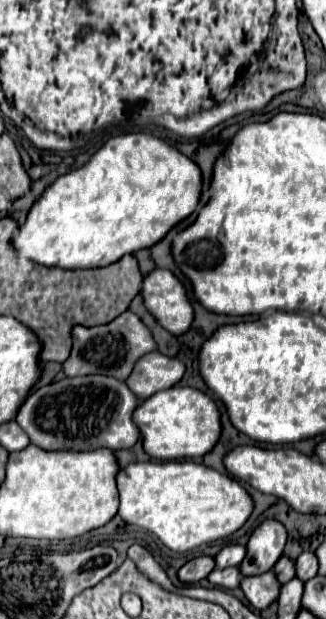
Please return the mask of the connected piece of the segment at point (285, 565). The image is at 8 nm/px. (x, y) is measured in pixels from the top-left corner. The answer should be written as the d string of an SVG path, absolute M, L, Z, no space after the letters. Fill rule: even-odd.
M282 557L282 559L274 565L272 571L278 573L278 581L288 583L290 579L296 577L296 573L294 573L294 559L290 559L290 557Z

